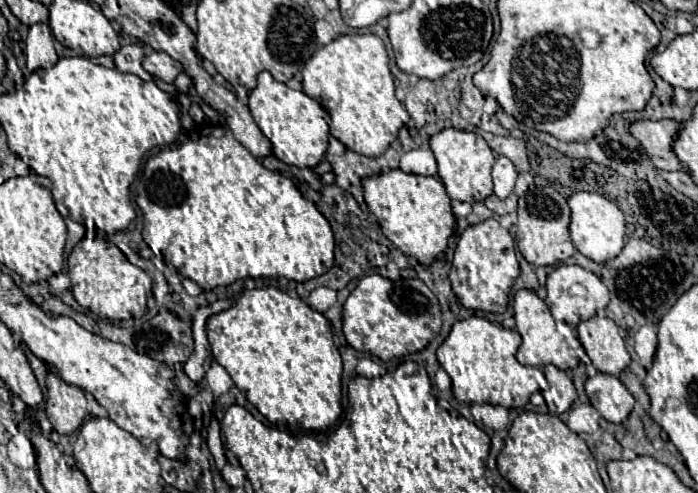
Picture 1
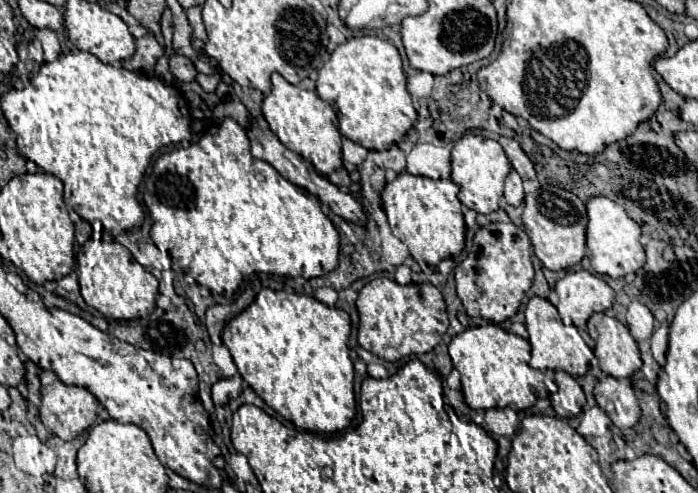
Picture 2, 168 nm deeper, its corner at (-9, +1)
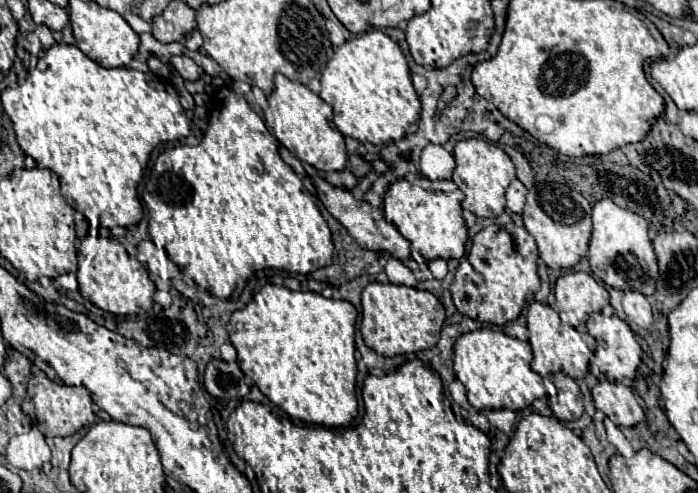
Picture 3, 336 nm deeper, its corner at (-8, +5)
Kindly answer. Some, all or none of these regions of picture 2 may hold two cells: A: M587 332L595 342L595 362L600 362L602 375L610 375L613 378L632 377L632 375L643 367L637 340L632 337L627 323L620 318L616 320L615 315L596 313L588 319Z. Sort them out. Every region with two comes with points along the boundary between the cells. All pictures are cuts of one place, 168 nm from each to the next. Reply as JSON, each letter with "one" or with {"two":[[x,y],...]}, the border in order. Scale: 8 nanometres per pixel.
{"A":"one"}

